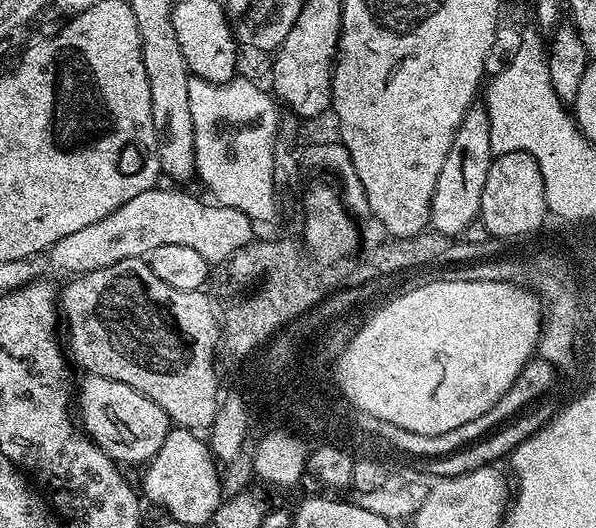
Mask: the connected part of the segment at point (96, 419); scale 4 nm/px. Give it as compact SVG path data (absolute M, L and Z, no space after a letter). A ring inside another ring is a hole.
M85 374L82 379L81 387L75 390L75 406L84 433L118 463L148 463L157 455L159 448L163 448L163 440L167 440L169 435L171 423L167 412L163 412L155 400L143 396L143 392L135 392L135 388L119 384L119 380L107 380L98 374Z

